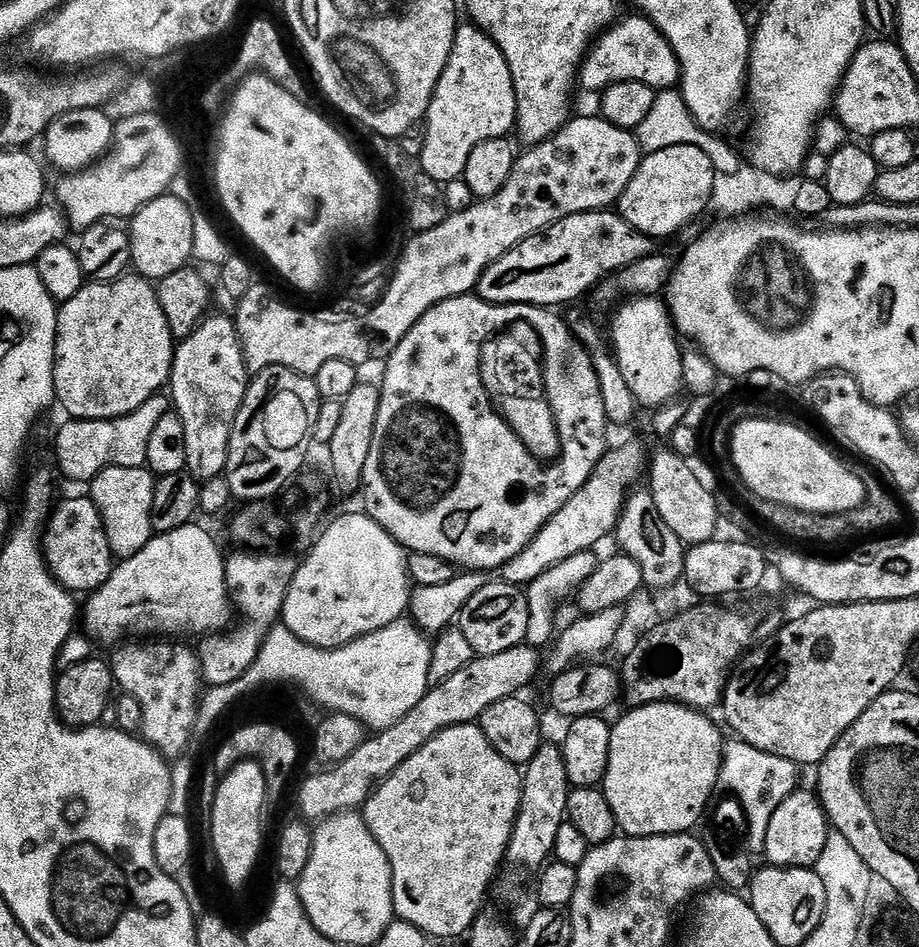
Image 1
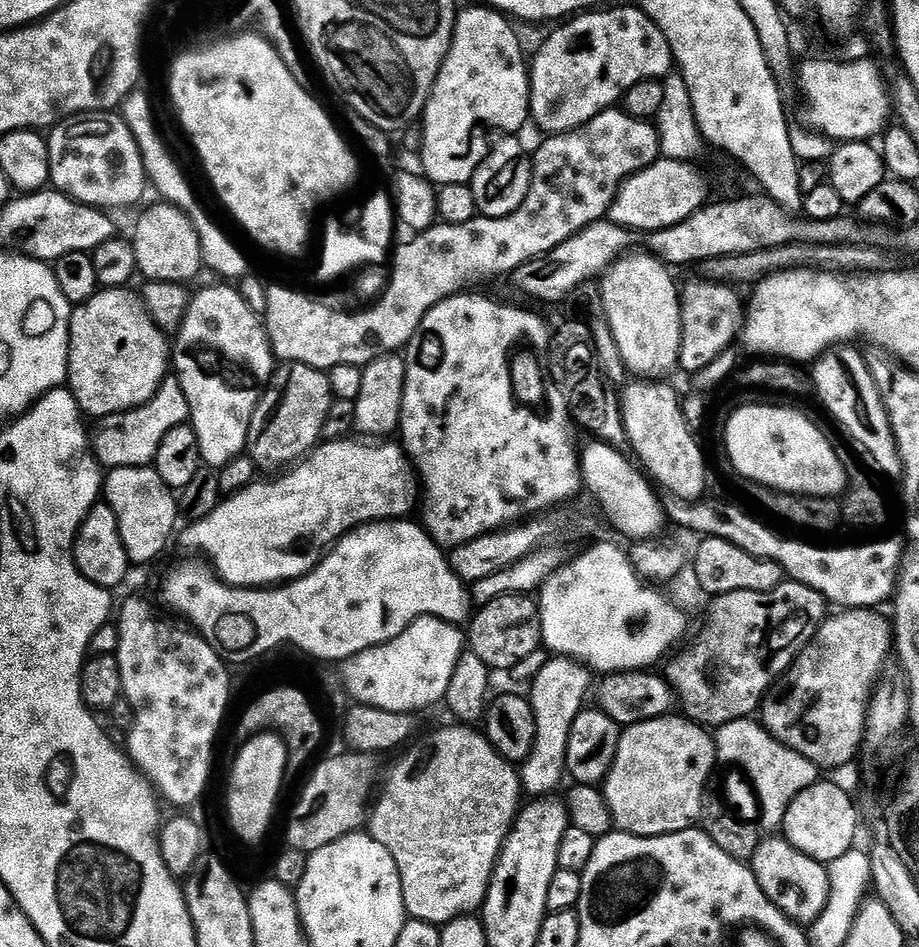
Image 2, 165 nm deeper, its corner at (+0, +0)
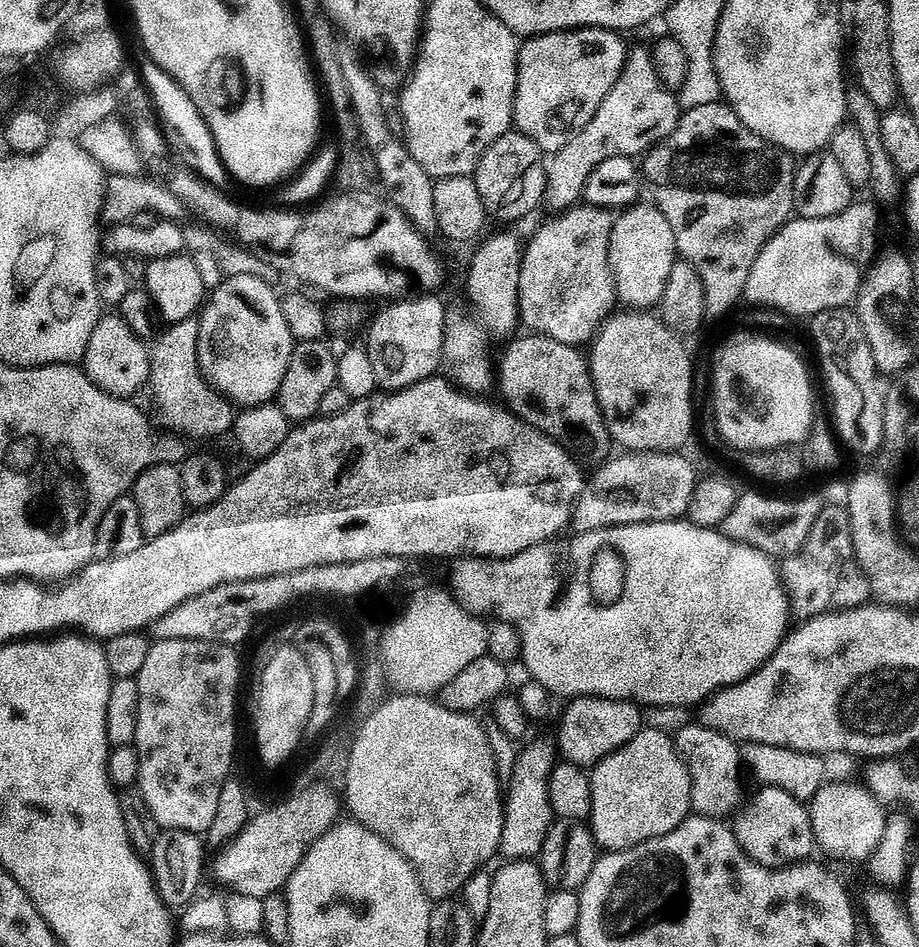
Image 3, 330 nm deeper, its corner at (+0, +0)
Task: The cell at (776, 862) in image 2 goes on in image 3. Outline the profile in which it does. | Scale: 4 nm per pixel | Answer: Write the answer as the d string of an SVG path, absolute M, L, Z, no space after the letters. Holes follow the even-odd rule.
M767 786L759 790L761 792L753 798L752 805L750 800L747 807L735 817L736 841L742 850L764 868L786 868L807 861L811 857L808 855L812 851L815 853L818 848L812 829L811 811L801 801L786 794L786 790Z

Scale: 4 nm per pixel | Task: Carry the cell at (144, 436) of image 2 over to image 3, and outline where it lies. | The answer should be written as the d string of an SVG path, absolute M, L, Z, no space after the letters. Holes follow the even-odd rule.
M196 316L186 318L178 324L165 327L165 332L153 343L150 348L152 357L152 375L150 377L150 389L156 395L156 408L160 411L160 420L168 428L176 432L185 432L188 436L201 436L208 440L211 436L224 436L233 431L236 426L237 409L231 400L222 393L217 392L208 383L200 366L200 322Z

